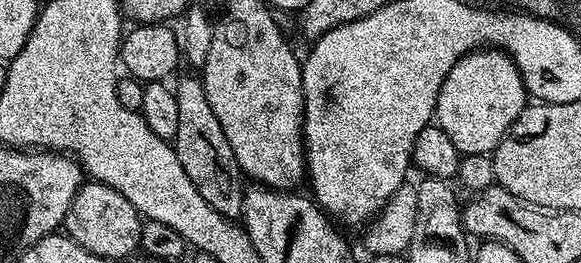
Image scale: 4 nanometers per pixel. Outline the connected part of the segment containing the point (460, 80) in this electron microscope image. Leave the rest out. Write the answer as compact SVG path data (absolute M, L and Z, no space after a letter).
M478 49L463 56L447 73L439 93L435 123L455 141L455 149L462 156L488 156L526 105L527 92L512 57L496 49Z

